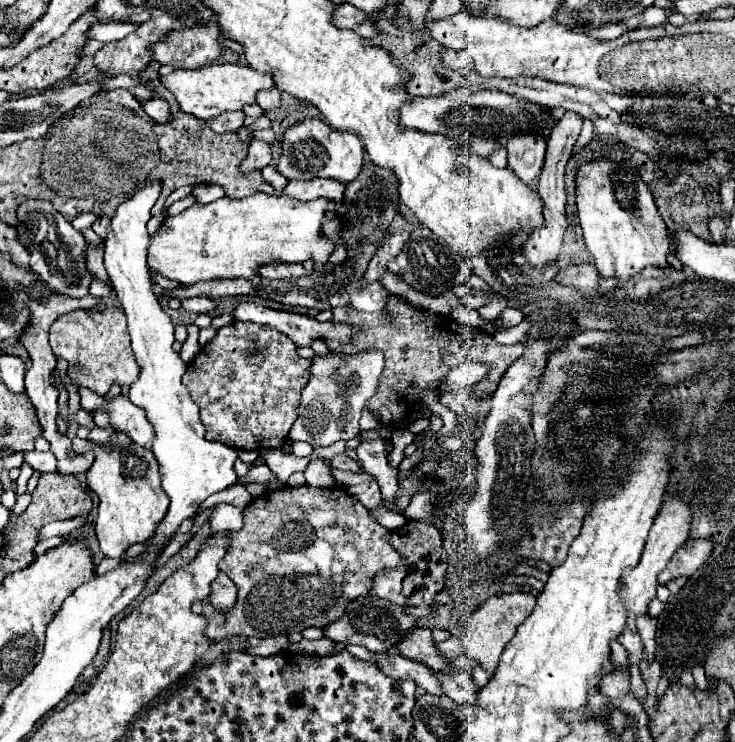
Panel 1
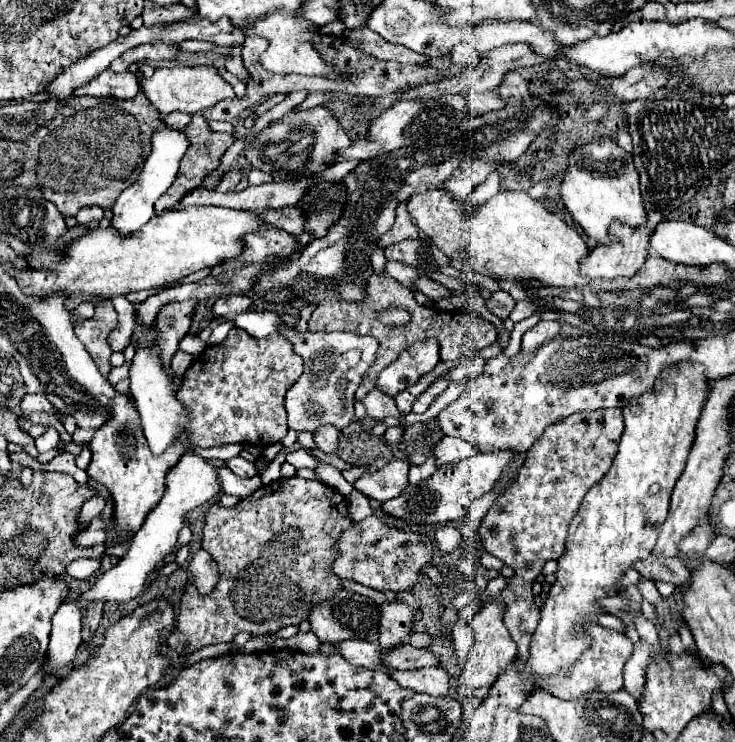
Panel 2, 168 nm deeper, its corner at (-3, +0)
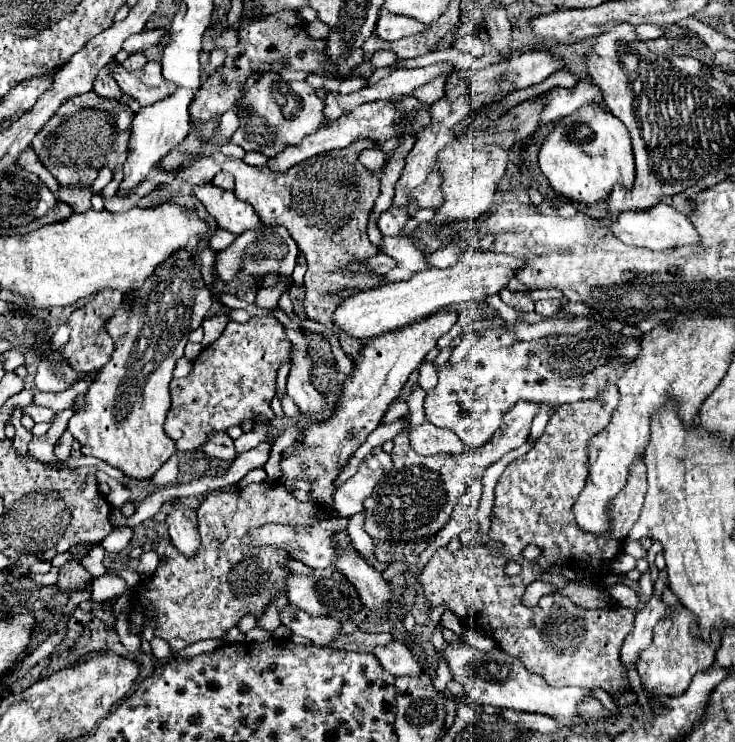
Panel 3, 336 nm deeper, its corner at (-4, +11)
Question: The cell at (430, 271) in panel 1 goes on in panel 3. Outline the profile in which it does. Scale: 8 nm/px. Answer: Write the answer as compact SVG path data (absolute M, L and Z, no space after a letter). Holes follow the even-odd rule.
M388 208L378 220L378 228L384 236L402 236L406 222L408 214L404 208Z

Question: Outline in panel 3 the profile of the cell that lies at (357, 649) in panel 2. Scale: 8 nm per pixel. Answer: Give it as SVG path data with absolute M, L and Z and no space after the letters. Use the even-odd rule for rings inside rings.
M290 604L284 612L282 612L282 624L288 626L292 630L292 634L302 636L312 640L316 646L328 646L330 642L334 642L340 634L344 634L342 624L338 624L332 618L312 618L306 612L302 612L300 608L296 608L294 604Z

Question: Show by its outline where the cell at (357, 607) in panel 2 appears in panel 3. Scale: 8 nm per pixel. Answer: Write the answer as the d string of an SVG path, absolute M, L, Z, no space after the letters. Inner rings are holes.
M336 568L314 570L312 576L292 576L288 580L288 594L286 596L292 604L298 604L298 608L302 608L304 612L310 612L310 616L330 616L338 622L346 622L356 612L362 610L358 590Z

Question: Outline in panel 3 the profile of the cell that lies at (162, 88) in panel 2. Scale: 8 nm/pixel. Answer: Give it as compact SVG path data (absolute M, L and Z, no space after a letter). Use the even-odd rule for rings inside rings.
M150 60L142 70L136 72L128 72L118 66L114 70L114 78L122 92L138 100L140 106L164 100L164 96L170 96L170 92L174 92L174 84L162 76L162 66L156 60Z

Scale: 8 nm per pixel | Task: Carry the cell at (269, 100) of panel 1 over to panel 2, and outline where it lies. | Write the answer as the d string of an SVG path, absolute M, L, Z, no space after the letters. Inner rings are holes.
M233 47L233 51L231 51L231 55L229 55L229 59L227 59L227 63L225 63L225 69L229 71L229 73L233 73L233 75L237 75L243 83L247 83L247 79L249 79L249 73L243 69L243 59L241 59L241 47Z

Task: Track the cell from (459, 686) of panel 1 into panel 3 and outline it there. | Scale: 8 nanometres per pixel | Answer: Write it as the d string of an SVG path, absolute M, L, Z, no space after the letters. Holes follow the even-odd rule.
M392 642L388 646L374 650L382 668L394 676L420 676L424 674L424 666L414 658L410 648L404 642Z

